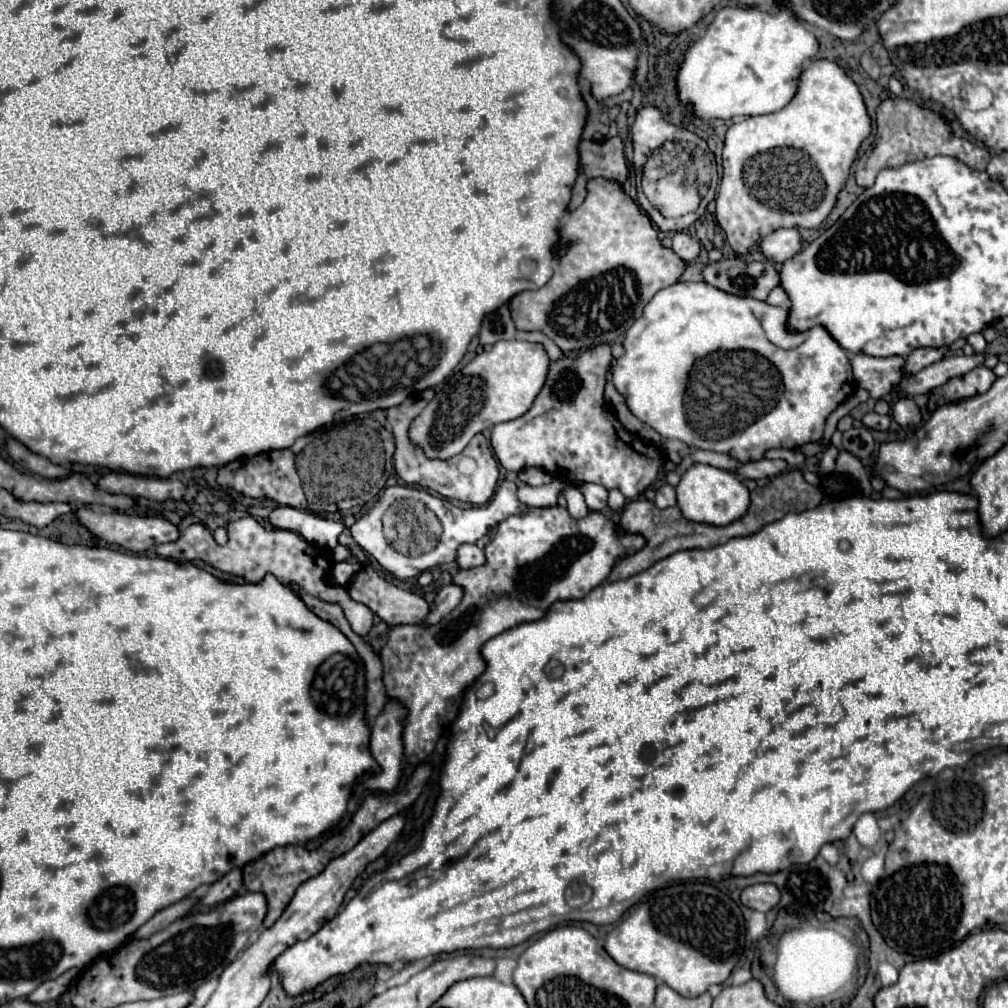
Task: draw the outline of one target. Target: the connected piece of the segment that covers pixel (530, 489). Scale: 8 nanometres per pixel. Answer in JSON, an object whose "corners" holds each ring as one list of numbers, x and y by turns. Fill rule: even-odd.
{"corners":[[553,480,551,484,543,484,543,486,521,486,517,496,523,504,527,504,529,508,541,508,541,506,555,506,557,504,557,496,559,496,559,486,563,486,563,482]]}

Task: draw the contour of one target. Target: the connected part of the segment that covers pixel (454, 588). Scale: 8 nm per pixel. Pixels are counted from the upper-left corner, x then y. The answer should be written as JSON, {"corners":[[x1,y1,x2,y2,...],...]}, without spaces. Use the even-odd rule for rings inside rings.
{"corners":[[457,584,443,586,431,604,429,624,437,624,441,618,445,618,461,600,463,600,463,588,461,586,457,586]]}

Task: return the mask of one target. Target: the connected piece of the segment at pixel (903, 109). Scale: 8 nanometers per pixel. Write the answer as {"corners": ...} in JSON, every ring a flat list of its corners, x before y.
{"corners":[[887,98,877,108,877,144,865,164,863,170,857,170,857,184,863,188,871,188,879,170,883,168,899,168,905,162,929,158,935,154,955,156,967,166,975,170,985,170,991,154,985,146,977,146,965,138,957,138,951,130,951,124,937,112,915,104,909,98]]}

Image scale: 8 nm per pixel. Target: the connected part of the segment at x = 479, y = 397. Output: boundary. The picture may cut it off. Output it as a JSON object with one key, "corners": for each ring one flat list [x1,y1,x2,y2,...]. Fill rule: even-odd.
{"corners":[[521,340,495,342,489,352,477,354,463,370,455,372,423,412,411,422,411,444,423,450,427,458,447,460,463,452,475,434,495,424,523,416,547,378,549,358,541,344]]}

